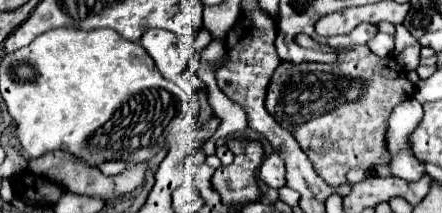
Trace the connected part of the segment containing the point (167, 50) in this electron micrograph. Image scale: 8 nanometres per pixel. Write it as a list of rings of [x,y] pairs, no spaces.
[[[150,30],[142,36],[140,44],[156,62],[160,74],[168,80],[186,70],[192,54],[192,50],[176,34],[168,30]]]

